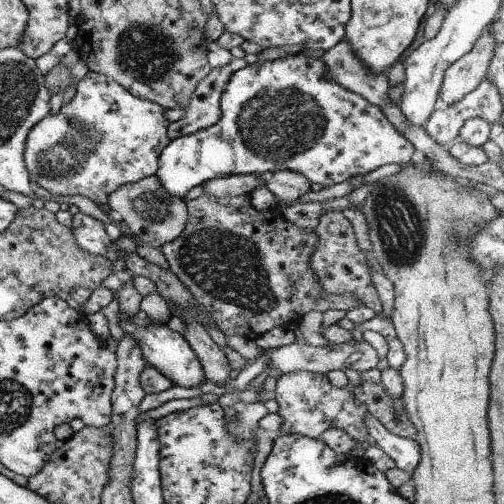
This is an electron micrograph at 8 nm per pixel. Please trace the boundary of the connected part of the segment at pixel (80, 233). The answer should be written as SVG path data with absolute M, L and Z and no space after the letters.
M79 211L73 216L71 226L78 246L93 255L104 255L112 243L104 229L105 224Z

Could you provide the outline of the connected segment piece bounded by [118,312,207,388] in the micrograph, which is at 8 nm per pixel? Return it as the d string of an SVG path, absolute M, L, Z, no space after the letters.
M119 312L118 318L124 333L130 333L138 341L147 364L171 380L174 385L192 388L207 381L205 370L202 368L197 354L180 333L172 331L167 325L148 322L142 315L139 315L137 319L126 321L121 318Z

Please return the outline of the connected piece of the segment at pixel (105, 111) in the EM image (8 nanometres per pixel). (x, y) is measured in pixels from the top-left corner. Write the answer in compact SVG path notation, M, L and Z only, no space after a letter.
M88 71L76 85L76 94L63 104L57 114L48 114L37 122L27 134L24 162L31 182L42 186L54 196L80 194L93 200L103 212L111 212L108 197L119 186L157 174L161 152L171 138L167 126L171 123L164 115L163 106L148 99L141 99L127 91L119 82L106 75Z

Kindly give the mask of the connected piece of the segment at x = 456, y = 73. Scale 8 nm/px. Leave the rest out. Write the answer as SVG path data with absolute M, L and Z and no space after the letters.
M491 25L478 37L468 53L446 69L439 90L440 105L457 103L485 79L494 49L495 38Z

